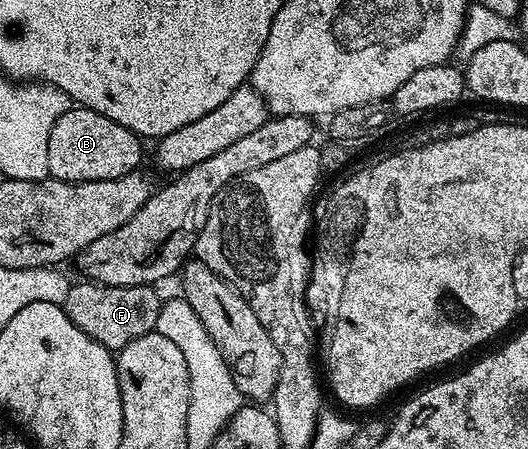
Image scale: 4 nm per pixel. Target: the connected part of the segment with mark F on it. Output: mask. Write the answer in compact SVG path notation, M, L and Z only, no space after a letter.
M91 282L69 283L66 290L66 298L62 305L64 312L94 342L106 346L109 350L119 350L134 342L134 338L142 338L142 334L153 331L158 322L158 314L162 303L162 296L156 293L157 289L151 284L139 284L138 286L106 286L105 284L93 284Z

